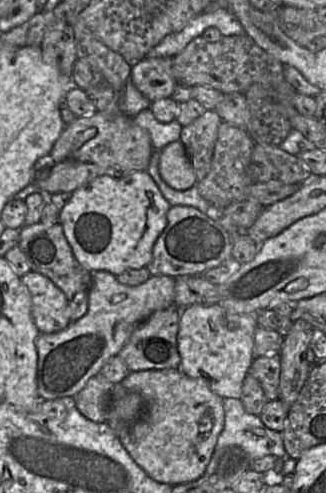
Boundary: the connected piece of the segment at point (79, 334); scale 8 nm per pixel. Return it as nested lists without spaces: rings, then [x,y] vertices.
[[[108,271],[92,272],[87,313],[59,332],[41,333],[35,341],[40,398],[54,400],[80,392],[91,377],[100,374],[109,358],[118,355],[143,320],[157,310],[175,306],[175,281],[171,276],[155,275],[138,286],[126,286]]]

